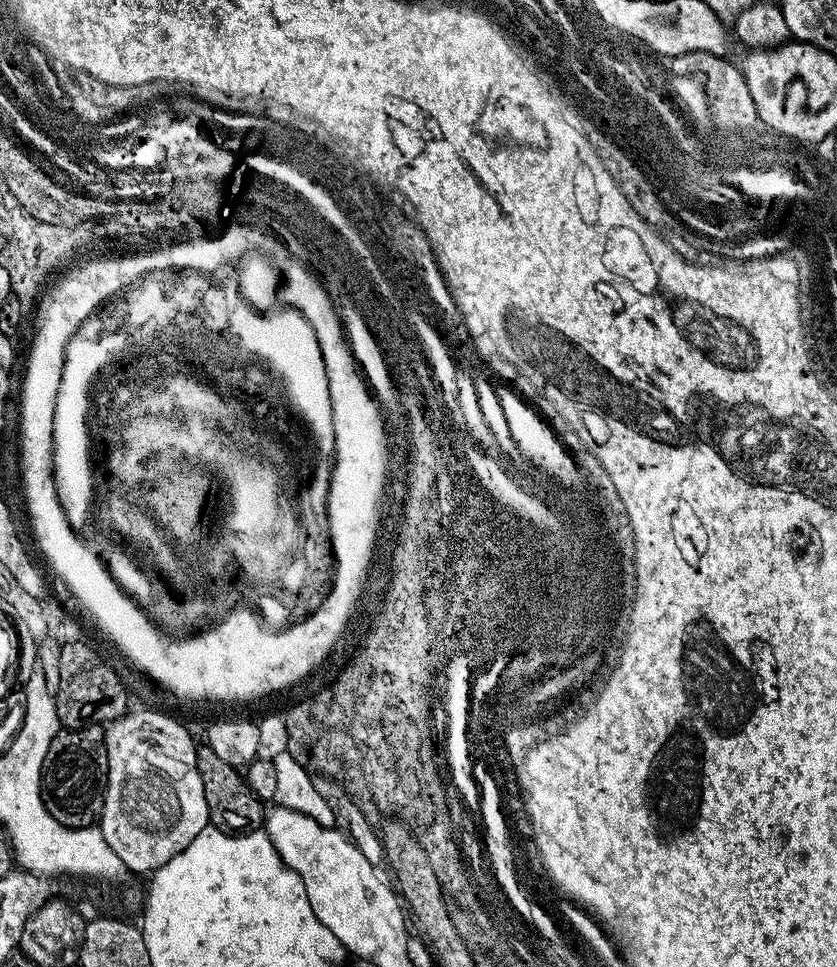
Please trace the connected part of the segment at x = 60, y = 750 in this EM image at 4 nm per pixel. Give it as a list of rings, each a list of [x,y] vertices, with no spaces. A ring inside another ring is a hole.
[[[100,726],[70,728],[57,732],[41,770],[41,798],[46,810],[67,828],[91,828],[104,812],[104,795],[108,789],[108,755],[104,745],[105,729]]]

